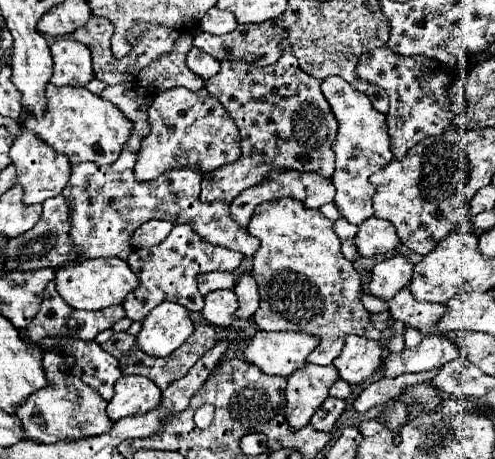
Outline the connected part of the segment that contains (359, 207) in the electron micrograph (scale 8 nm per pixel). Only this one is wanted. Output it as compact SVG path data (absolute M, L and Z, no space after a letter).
M327 77L321 83L321 93L325 95L327 103L331 105L335 119L339 121L339 133L335 139L337 169L333 175L333 185L337 189L335 205L339 207L341 215L349 223L359 225L359 223L363 223L363 219L369 219L375 215L375 211L371 207L375 187L369 183L369 177L393 161L385 115L379 113L371 105L367 95L359 93L357 89L353 89L347 81L343 81L339 77Z

